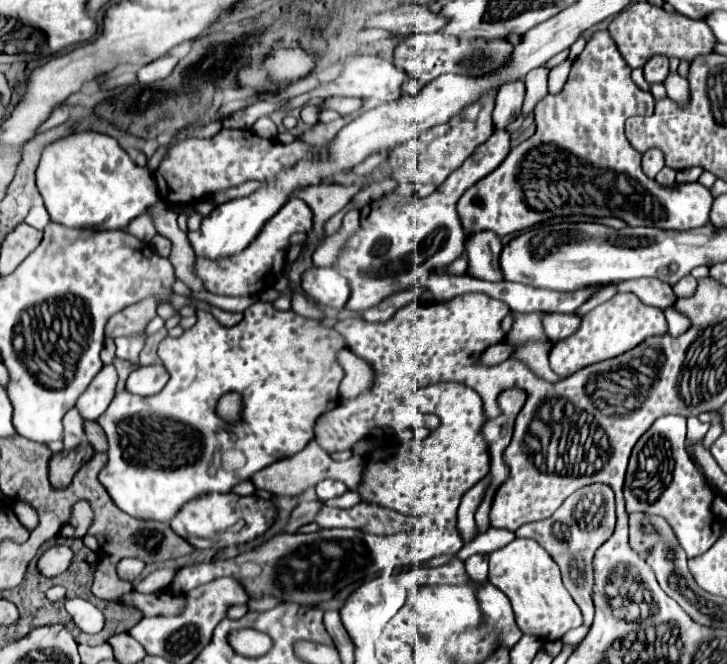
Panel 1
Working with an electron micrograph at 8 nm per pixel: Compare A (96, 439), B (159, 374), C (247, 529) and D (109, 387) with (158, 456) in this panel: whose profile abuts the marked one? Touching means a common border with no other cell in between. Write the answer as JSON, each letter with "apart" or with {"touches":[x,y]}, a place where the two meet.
{"A":{"touches":[105,434]},"B":{"touches":[159,391]},"C":{"touches":[197,498]},"D":{"touches":[107,407]}}

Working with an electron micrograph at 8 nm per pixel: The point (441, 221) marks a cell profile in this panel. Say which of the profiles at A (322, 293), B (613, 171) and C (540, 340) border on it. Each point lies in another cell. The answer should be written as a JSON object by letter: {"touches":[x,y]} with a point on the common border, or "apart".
{"A":{"touches":[341,273]},"B":{"touches":[471,186]},"C":{"touches":[524,312]}}

